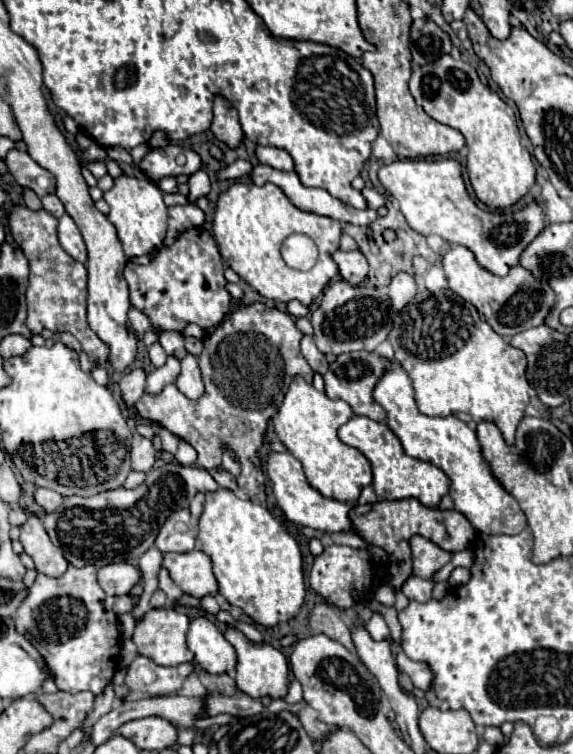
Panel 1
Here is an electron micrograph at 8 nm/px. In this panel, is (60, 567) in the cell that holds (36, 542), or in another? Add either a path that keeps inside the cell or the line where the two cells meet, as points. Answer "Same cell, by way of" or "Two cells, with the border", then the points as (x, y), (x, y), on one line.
Same cell, by way of (50, 556)

